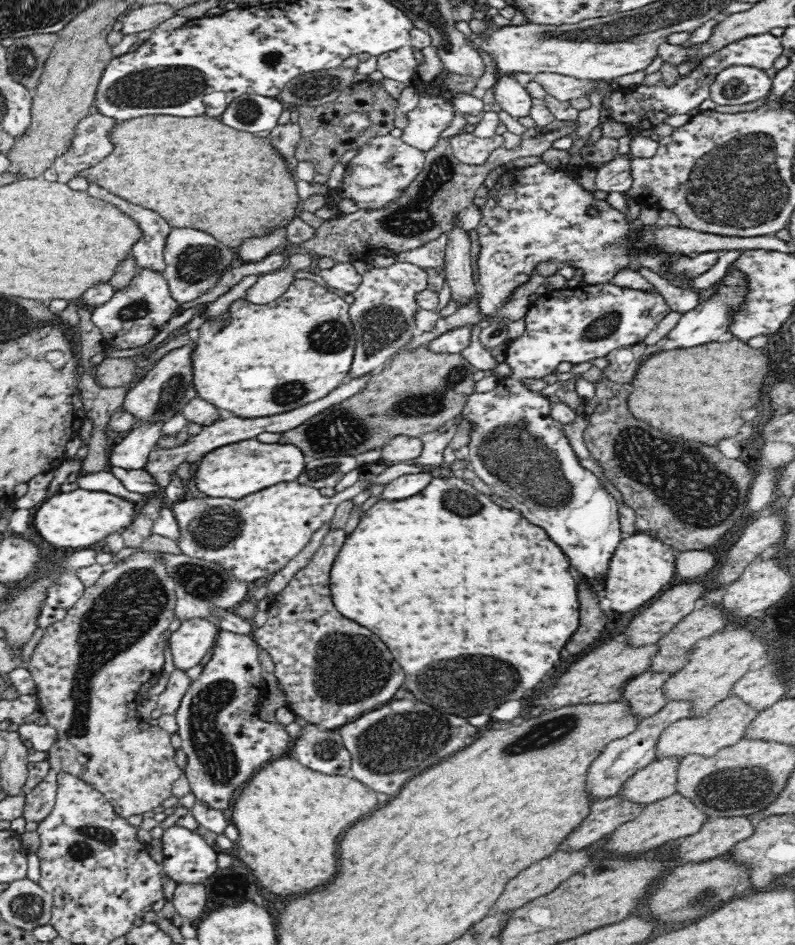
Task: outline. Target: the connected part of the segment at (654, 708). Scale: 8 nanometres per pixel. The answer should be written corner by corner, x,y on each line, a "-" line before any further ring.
645,671
624,686
620,701
628,703
628,711
634,717
644,718
656,714
664,708
666,697
662,693
662,684
670,678
670,673
650,673

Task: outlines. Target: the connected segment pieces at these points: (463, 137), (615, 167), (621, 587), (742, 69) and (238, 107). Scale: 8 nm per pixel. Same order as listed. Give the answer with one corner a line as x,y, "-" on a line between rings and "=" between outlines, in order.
467,130
447,139
455,157
464,164
484,164
491,152
502,146
502,136
497,134
490,138
473,136
=
630,153
619,155
596,171
594,179
596,195
603,196
609,192
622,193
632,186
630,158
632,158
=
634,532
629,537
620,540
608,562
603,584
612,610
630,612
654,600
674,578
674,562
676,562
677,553
674,548
664,545
662,541
646,533
=
731,66
716,75
709,98
720,106
736,106
764,99
770,92
771,78
766,71
747,66
=
243,94
235,98
218,119
234,130
252,134
270,132
284,108
283,102
276,97

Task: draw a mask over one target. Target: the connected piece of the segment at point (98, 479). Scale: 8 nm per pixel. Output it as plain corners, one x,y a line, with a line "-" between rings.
109,470
92,474
92,476
78,475
77,488
91,490
96,492
108,492
122,499
126,499
134,504
142,503
147,496
138,494
138,492
130,492
122,485
122,482
113,476

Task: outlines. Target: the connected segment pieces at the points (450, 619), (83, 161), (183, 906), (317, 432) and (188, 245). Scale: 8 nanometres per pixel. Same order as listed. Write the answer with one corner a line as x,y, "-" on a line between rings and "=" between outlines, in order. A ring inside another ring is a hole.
434,475
431,483
420,492
422,496
412,496
404,500
388,500
380,498
374,505
362,514
356,528
346,536
342,550
336,554
336,560
330,568
330,594
334,607
342,616
358,622
364,628
370,628
396,656
398,664
404,668
404,674
408,674
406,686
412,690
412,696
418,701
429,704
438,710
440,704
446,706
446,713
470,718
476,714
490,714
498,704
520,700
526,690
536,688
546,672
560,660
560,650
570,640
570,636
578,628
578,590
576,580
570,574
570,562
564,556
564,552
546,536
546,532
540,526
530,524
526,518
522,520
522,514
506,508
496,506
488,496
480,493
472,485
460,478
440,478
-
430,664
430,692
420,690
414,674
426,670
=
100,112
88,114
80,120
68,150
53,160
58,182
68,182
78,172
96,166
113,151
109,134
116,130
119,121
=
202,882
198,884
178,883
174,894
173,903
175,912
183,916
184,921
195,924
204,916
206,908
206,890
=
428,346
414,351
402,351
390,364
385,364
376,374
370,377
366,390
362,394
352,396
341,404
336,404
320,412
300,426
280,434
276,442
296,445
306,459
329,456
358,456
366,450
383,447
390,438
404,434
414,438
422,434
437,431
443,424
451,423
455,416
461,414
468,398
475,394
474,373
478,370
471,366
459,353
433,354
=
172,228
172,232
167,236
164,252
165,268
164,278
168,281
169,291
179,304
196,300
196,298
207,293
224,274
224,270
232,264
235,254
231,248
218,242
210,234
200,232
200,230
182,230
182,228

